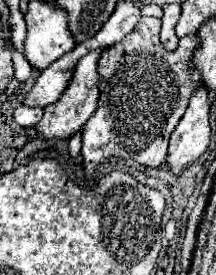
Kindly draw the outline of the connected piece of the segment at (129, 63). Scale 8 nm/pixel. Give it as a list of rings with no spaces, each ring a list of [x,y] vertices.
[[[142,16],[120,44],[100,54],[98,110],[82,128],[80,154],[86,178],[92,178],[106,158],[130,160],[146,168],[158,168],[166,162],[170,134],[184,116],[190,96],[200,86],[198,72],[188,68],[200,40],[196,34],[184,36],[174,52],[164,52],[160,44],[160,24],[158,18]]]

